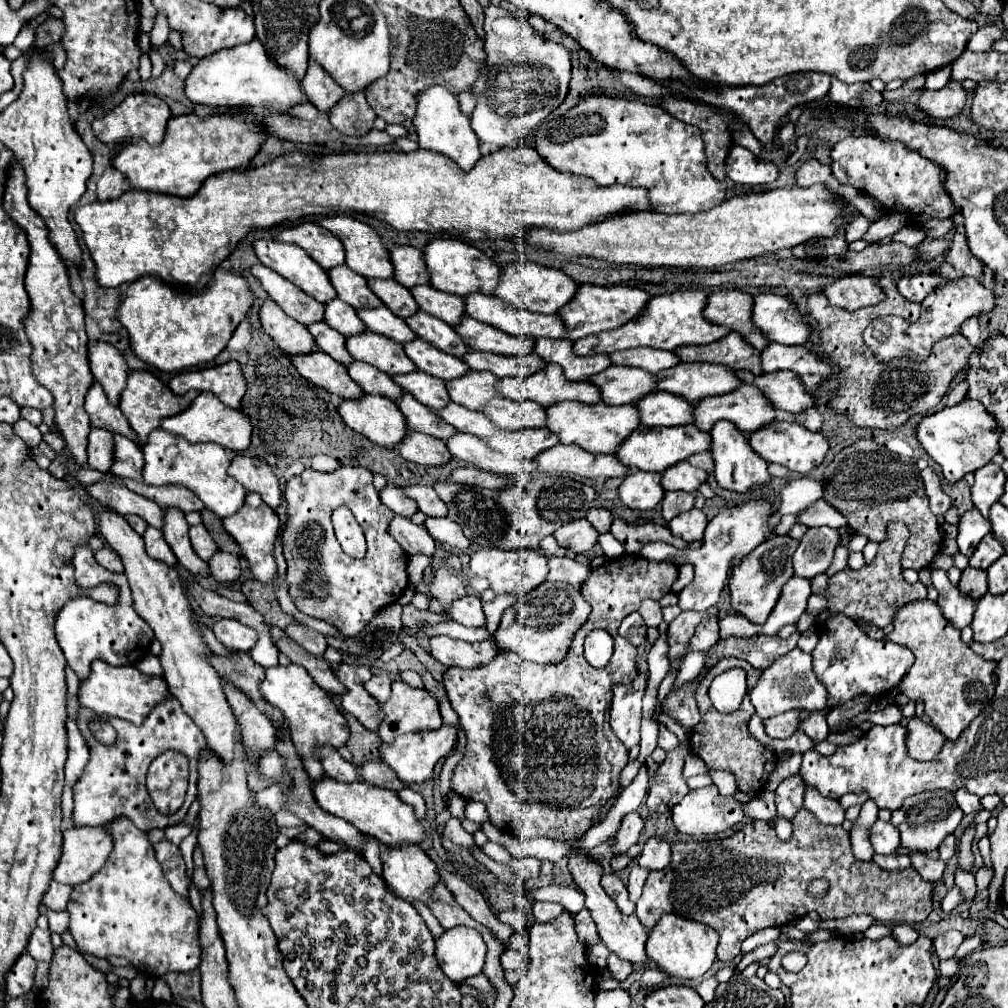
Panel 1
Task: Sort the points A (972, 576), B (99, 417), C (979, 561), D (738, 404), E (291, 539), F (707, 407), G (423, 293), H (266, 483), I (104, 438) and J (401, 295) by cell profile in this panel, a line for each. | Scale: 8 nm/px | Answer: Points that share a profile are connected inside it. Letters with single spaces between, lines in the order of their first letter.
A
B
C
D F
E
G
H
I
J

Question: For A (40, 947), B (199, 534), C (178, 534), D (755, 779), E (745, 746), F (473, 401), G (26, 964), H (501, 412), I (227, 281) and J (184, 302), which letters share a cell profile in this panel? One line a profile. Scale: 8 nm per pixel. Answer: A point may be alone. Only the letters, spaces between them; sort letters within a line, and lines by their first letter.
A
B
C
D E
F
G
H
I J

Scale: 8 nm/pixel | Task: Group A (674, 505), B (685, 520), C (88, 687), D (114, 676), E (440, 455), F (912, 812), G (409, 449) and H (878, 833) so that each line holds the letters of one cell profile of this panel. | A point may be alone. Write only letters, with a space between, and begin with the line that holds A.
A
B
C D
E G
F
H

